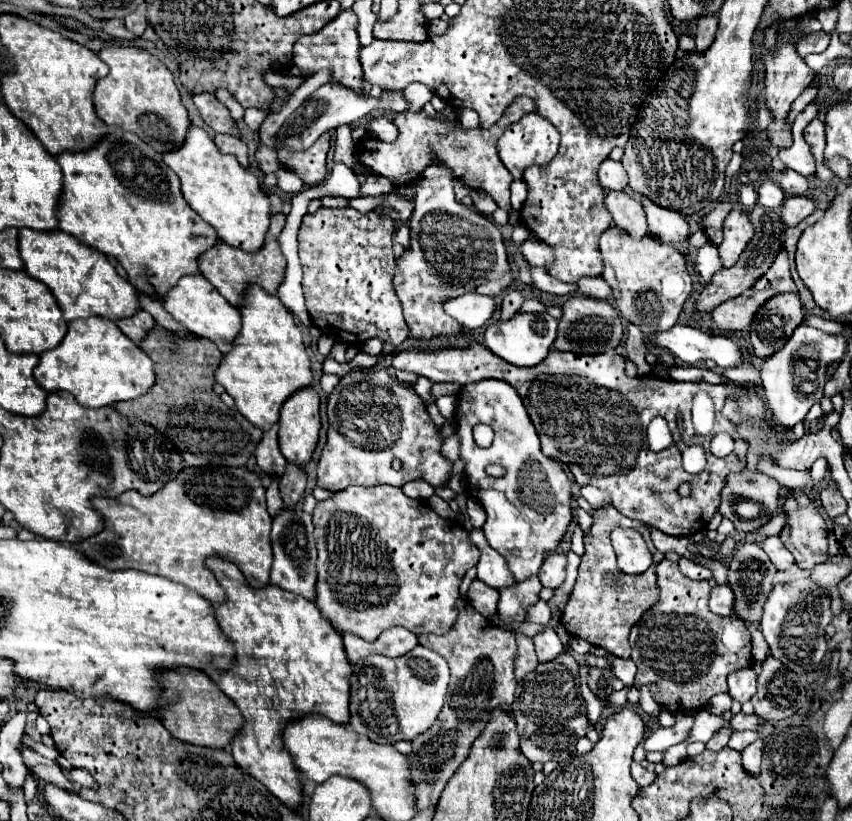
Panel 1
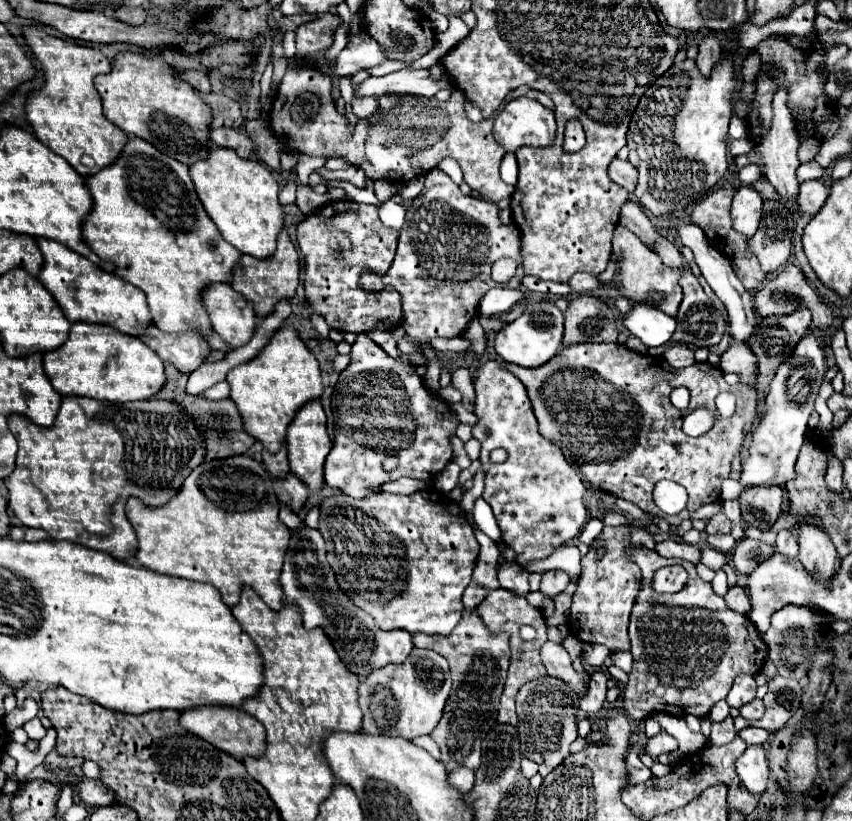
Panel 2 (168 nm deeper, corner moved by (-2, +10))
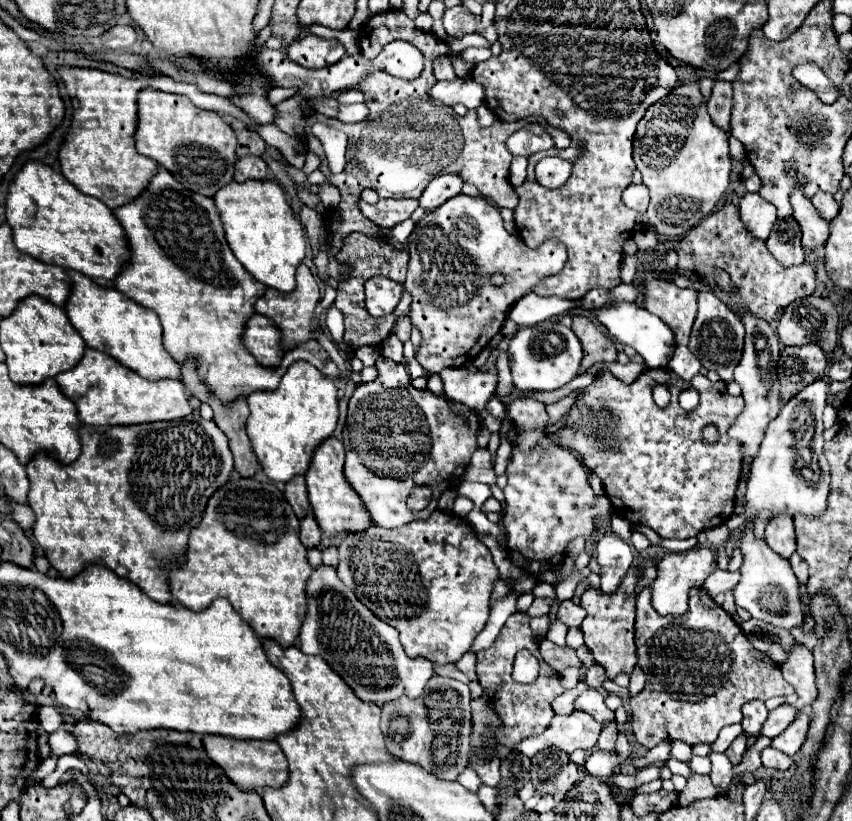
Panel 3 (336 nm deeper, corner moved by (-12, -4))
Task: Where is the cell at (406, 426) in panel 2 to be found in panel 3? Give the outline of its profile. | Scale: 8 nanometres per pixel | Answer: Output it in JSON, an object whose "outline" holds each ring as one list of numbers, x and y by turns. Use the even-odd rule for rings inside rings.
{"outline":[[380,356,376,360,376,368,380,372,378,378,374,382,360,384,348,404,348,418,342,430,342,442,346,448,344,474,350,486,360,494,372,520,382,528,398,528,410,524,412,520,426,520,428,512,432,514,436,510,440,494,448,488,458,486,458,480,464,476,464,470,470,464,474,450,478,448,476,436,480,432,480,420,474,410,450,400,448,396,432,394,428,388,416,390,410,384,406,366],[416,484,428,484,434,490,428,512,408,512,406,498]]}

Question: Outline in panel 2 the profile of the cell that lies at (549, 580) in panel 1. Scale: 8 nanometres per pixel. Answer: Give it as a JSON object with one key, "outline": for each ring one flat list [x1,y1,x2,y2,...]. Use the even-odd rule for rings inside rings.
{"outline":[[548,570,542,574,542,584,540,584,540,592,544,592,546,596,554,598,558,596,562,590,566,590,570,578,564,570]]}

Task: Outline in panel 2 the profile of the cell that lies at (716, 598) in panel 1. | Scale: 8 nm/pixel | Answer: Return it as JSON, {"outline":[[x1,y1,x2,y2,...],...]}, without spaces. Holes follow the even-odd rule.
{"outline":[[730,586,724,600,732,610,738,610,740,614,746,614,746,616,750,614,750,598,742,586]]}

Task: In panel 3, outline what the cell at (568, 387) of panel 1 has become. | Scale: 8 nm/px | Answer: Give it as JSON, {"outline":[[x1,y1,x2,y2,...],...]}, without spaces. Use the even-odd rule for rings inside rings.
{"outline":[[648,368,648,370,642,372,642,374,638,376,638,380,632,382,632,384,624,384,624,382,616,380,610,372,600,374,600,376,584,390,584,394,578,396,576,404,574,404,572,410,570,410,568,426,558,434,558,440,560,440,560,446,570,448,570,450,576,450,576,452,582,456,584,466,590,468,590,470,602,480,604,492,606,492,606,496,610,498,610,502,612,502,612,506,614,506,614,512,616,512,618,516,626,518,626,520,632,522,632,524,646,524,646,526,650,526,654,532,658,532,658,534,664,536,664,538,692,538,692,536,696,536,700,530,708,530,708,528,720,526,722,522,726,522,726,520,734,514,734,494,736,494,738,476,740,476,740,444,736,444,736,440,732,440,732,438,728,436,728,428,730,428,730,424,736,420,736,416,742,412,744,400,742,400,740,396,738,396,738,398,730,396,730,394,726,392,726,384,724,384,724,382,716,382,716,384,714,384,714,382,710,382,706,376,704,376,702,382,698,382,700,378,694,378,694,382,684,382,684,384,678,384,678,386,672,386,668,378,670,378,670,370,668,370,668,368],[656,384,668,384,668,388,670,388,672,402,670,402,666,408,658,408,658,406,654,404,654,400,652,400,652,388,654,388],[686,386,696,386,696,388,700,390,700,404,698,404,694,410,690,410,690,412,682,410,680,404,678,404,678,394,680,394,682,388,686,388],[708,424,714,424,714,426,718,428,718,432,720,432,720,438,718,438,714,444,706,444,706,442,702,440,702,430,704,430]]}

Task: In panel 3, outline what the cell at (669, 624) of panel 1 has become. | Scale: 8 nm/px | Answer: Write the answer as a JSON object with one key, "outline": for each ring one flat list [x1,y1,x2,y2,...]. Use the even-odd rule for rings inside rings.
{"outline":[[644,588,636,604,636,648,638,664,646,674,646,688,638,696,630,698,632,732,636,740,648,750,660,742,676,740,682,740,690,746,700,742,712,744,724,726,742,722,742,704,750,700,766,702,774,696,794,694,794,688,784,680,780,668,772,664,772,660,764,662,766,656,760,656,760,652,748,644,748,638,732,620,732,616,716,606,716,602,702,588,692,590,690,610,684,616,656,614,650,604,650,588]]}

